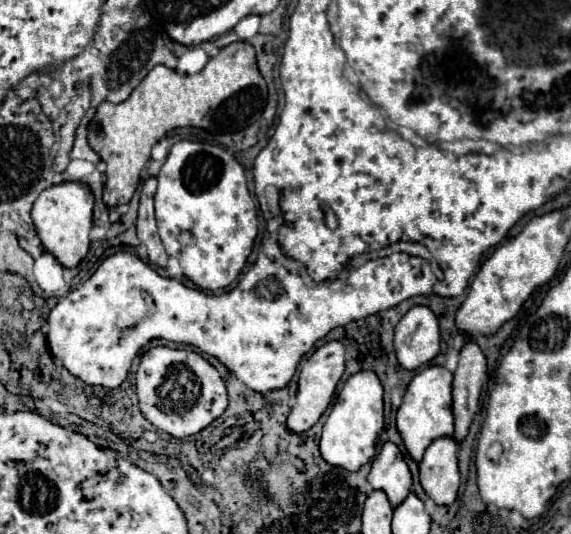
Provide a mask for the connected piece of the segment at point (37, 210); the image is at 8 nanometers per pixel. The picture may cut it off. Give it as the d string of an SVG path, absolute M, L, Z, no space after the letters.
M59 183L45 189L33 203L31 219L45 253L51 253L63 267L77 267L83 261L89 251L89 231L93 225L93 195L87 185Z

